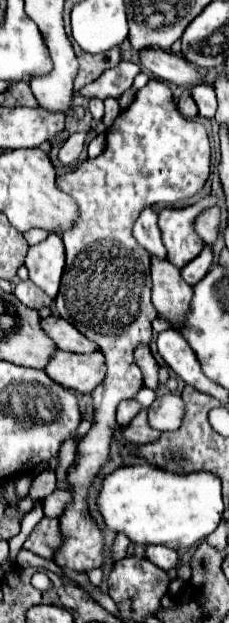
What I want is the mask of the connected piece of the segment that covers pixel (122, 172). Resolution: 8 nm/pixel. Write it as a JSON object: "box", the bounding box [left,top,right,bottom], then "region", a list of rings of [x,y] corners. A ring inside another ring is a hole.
{"box":[53,80,211,572],"region":[[[149,80],[147,86],[143,86],[135,102],[121,112],[121,116],[113,122],[113,126],[107,132],[107,146],[101,156],[85,160],[77,170],[57,176],[57,188],[69,194],[79,204],[79,220],[69,228],[63,230],[59,236],[67,250],[67,266],[65,266],[65,280],[61,280],[61,290],[55,298],[57,312],[69,320],[85,338],[93,340],[99,350],[105,356],[107,374],[105,380],[93,390],[93,418],[95,424],[91,430],[81,438],[75,462],[67,470],[67,484],[71,492],[71,504],[65,506],[63,514],[59,516],[61,534],[66,535],[63,544],[57,548],[53,556],[53,562],[77,570],[77,572],[89,572],[93,568],[101,568],[105,560],[105,540],[102,532],[97,528],[95,520],[89,514],[87,496],[93,480],[99,476],[101,468],[109,460],[109,446],[115,432],[115,408],[121,400],[133,398],[139,388],[143,386],[143,376],[139,366],[133,360],[133,350],[137,344],[149,344],[151,342],[151,322],[157,318],[157,312],[151,304],[151,262],[149,254],[139,248],[135,242],[131,228],[137,216],[143,212],[143,208],[153,208],[155,204],[173,204],[183,202],[193,196],[197,196],[207,178],[211,168],[211,148],[209,148],[209,136],[201,122],[189,120],[181,116],[175,108],[173,94],[169,86],[161,80]]]}

